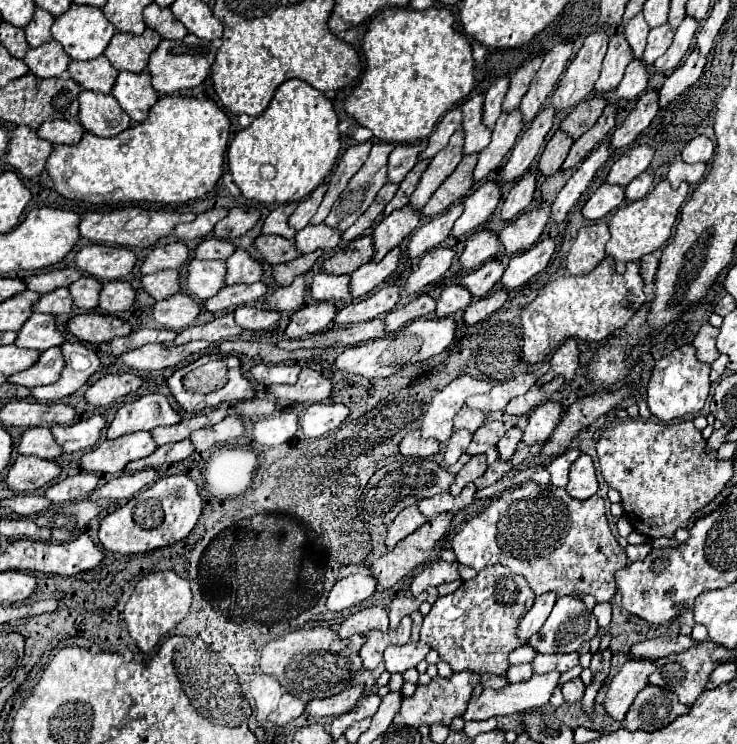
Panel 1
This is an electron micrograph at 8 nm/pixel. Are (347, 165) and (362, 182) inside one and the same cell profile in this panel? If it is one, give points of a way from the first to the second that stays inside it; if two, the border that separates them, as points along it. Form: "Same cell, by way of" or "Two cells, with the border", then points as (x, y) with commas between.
Two cells, with the border (324, 223), (338, 196), (342, 194), (352, 176), (356, 175), (356, 172), (362, 168), (364, 162), (368, 159), (374, 141)

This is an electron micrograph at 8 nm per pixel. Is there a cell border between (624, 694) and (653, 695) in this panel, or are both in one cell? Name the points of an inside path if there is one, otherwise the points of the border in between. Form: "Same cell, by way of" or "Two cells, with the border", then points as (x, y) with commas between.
Two cells, with the border (622, 721), (626, 717), (638, 692), (648, 685)

